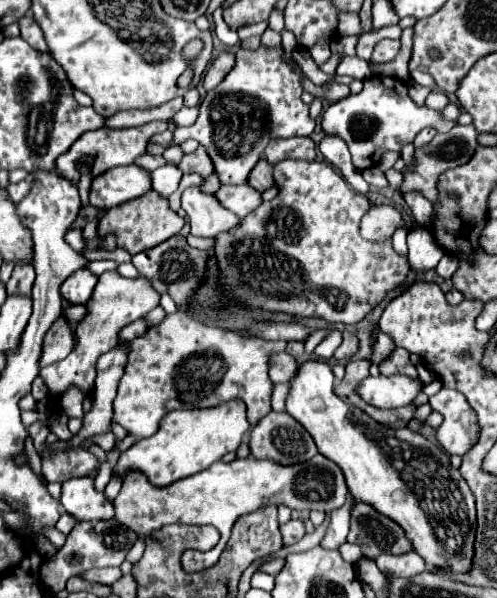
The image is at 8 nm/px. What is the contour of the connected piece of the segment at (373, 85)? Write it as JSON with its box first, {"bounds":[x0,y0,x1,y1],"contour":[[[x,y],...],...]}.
{"bounds":[321,77,455,169],"contour":[[[371,77],[365,81],[365,87],[357,95],[349,95],[341,101],[335,101],[323,111],[321,127],[325,133],[335,133],[347,143],[353,165],[357,169],[367,169],[379,163],[381,153],[387,149],[401,151],[401,147],[415,139],[423,127],[435,127],[437,133],[447,133],[455,121],[445,121],[437,111],[427,107],[417,107],[407,95],[407,85],[393,77]]]}

